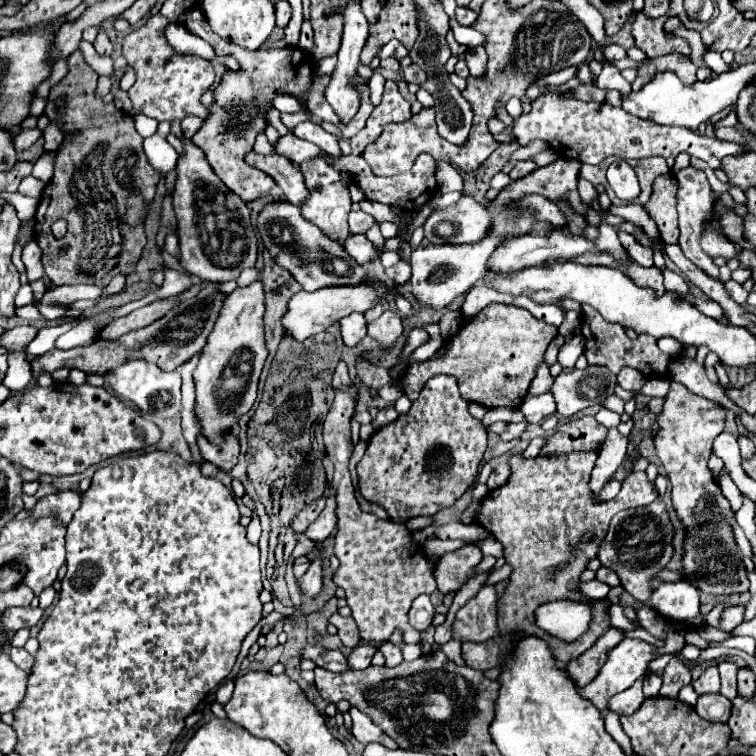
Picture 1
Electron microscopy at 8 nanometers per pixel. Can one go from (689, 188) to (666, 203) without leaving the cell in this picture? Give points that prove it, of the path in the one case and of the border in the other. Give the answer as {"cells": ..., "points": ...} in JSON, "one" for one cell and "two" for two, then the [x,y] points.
{"cells":"two","points":[[674,173],[679,186],[677,191],[677,211],[679,214],[677,221],[679,222],[680,229],[678,245]]}

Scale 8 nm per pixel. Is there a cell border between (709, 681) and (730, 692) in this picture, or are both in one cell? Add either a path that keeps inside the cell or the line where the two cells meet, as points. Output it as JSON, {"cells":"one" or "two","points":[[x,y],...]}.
{"cells":"two","points":[[716,663],[721,678],[721,688],[719,693]]}

